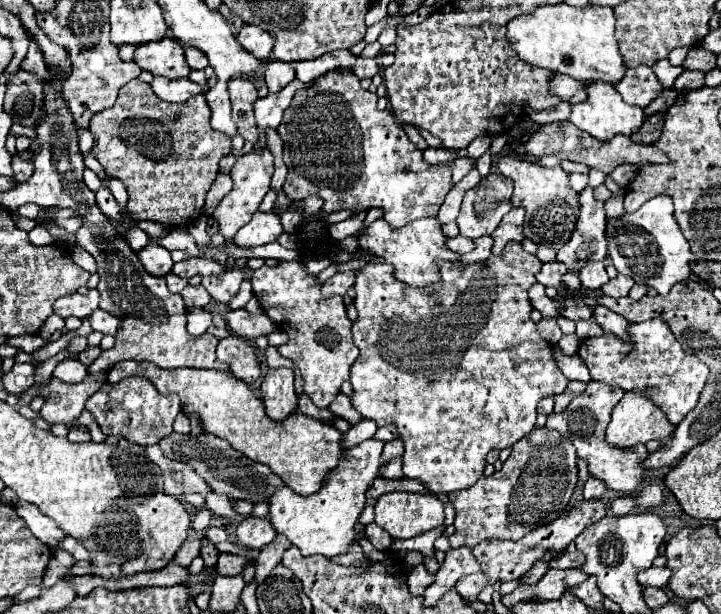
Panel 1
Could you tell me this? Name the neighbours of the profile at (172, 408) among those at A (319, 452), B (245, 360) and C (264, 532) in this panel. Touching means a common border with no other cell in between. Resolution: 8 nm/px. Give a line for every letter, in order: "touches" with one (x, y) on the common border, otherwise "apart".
A: touches (153, 385)
B: apart
C: apart

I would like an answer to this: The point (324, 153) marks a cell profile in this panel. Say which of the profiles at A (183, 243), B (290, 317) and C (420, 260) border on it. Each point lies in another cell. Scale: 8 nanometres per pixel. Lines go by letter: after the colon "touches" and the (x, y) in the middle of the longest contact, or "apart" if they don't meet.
A: apart
B: apart
C: touches (406, 223)

